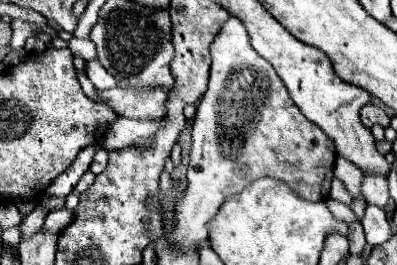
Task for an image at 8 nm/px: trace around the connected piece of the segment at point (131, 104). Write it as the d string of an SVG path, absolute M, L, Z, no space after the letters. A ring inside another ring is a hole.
M109 88L97 90L99 102L113 108L123 118L135 120L159 120L163 118L163 104L167 100L167 90L131 90L131 88Z

